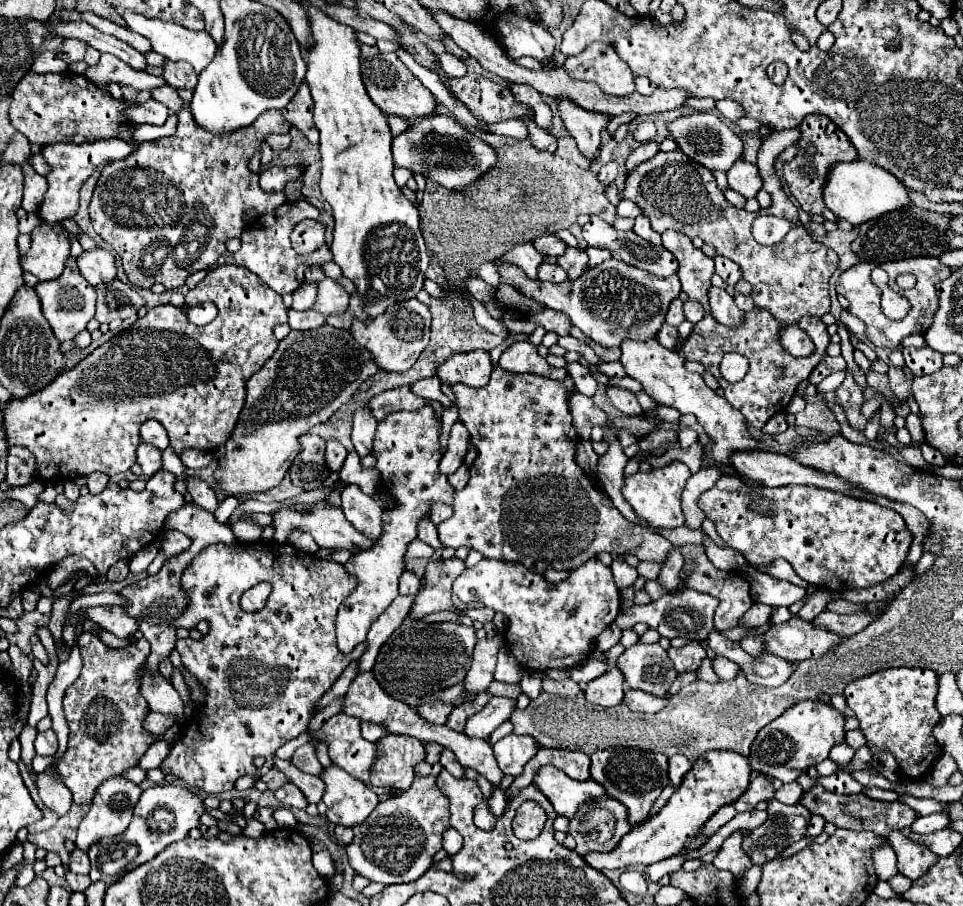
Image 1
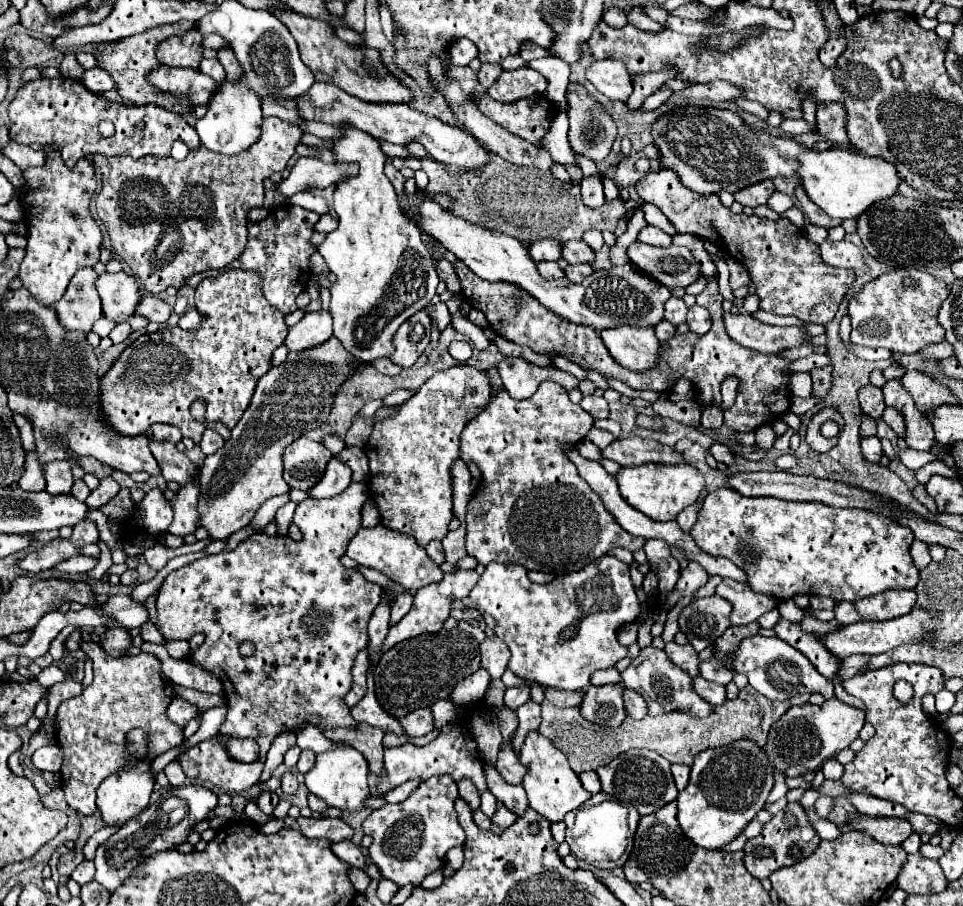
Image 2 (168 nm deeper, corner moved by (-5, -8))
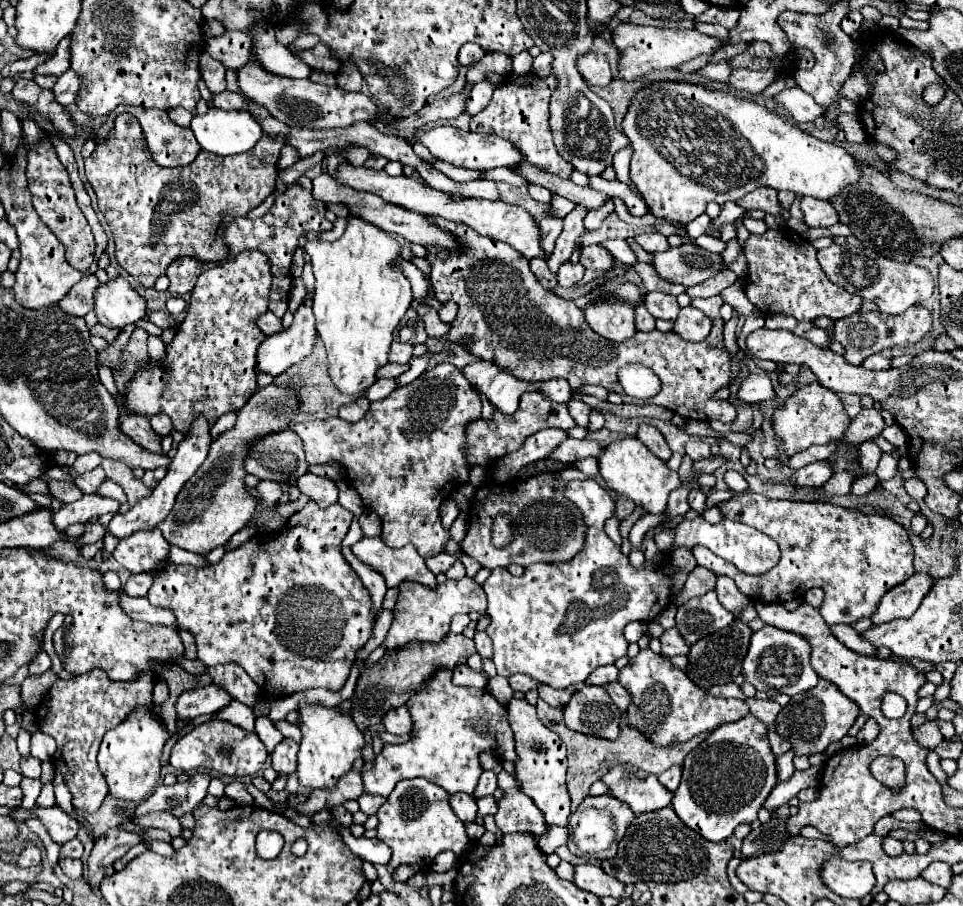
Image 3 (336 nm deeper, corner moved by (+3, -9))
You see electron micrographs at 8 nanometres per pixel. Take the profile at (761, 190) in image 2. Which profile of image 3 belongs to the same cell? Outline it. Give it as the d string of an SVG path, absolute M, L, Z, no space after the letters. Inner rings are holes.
M758 188L756 192L750 192L748 196L740 198L738 204L746 210L764 210L768 214L782 214L784 218L788 218L788 210L784 210L780 204L778 204L778 192L772 190L772 188Z

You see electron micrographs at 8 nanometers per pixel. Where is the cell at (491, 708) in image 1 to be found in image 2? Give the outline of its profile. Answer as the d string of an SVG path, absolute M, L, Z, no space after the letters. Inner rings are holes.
M512 687L512 689L506 689L504 707L508 707L510 711L516 711L526 701L530 701L530 689L528 687Z

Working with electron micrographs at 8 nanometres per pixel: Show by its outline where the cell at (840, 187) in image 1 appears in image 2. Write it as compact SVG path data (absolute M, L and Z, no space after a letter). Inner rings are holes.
M704 107L674 109L652 125L652 135L662 153L660 163L664 167L672 167L680 175L682 183L700 195L718 193L720 189L734 193L764 179L774 179L778 175L790 177L796 173L808 197L816 201L822 211L834 219L856 221L878 201L894 197L900 185L896 167L884 159L844 149L812 151L796 141L754 133L732 111Z

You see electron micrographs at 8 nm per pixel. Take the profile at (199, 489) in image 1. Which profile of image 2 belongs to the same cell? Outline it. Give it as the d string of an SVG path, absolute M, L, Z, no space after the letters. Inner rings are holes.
M150 439L150 449L166 481L178 481L180 485L186 485L190 479L198 481L198 467L186 457L186 453L176 451L172 443L156 443L154 439Z

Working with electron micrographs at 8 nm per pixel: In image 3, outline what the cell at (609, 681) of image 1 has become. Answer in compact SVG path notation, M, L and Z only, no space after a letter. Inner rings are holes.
M582 684L564 706L564 724L580 734L614 740L620 732L620 710L602 686Z

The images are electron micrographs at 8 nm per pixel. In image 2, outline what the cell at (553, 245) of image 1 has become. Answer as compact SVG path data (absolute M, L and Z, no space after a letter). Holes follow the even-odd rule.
M568 241L562 245L562 259L566 259L570 265L592 263L594 251L584 241Z

